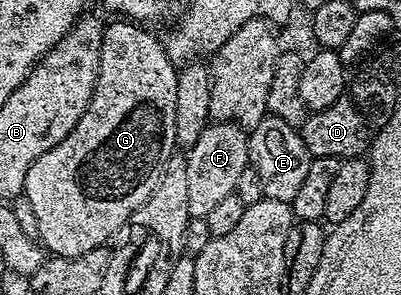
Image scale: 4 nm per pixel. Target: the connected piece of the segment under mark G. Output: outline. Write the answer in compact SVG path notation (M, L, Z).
M133 21L114 22L118 23L107 22L102 28L96 85L76 129L60 145L36 157L28 169L24 197L36 212L37 238L54 257L75 259L107 243L112 233L148 201L176 151L176 65L168 57L163 40L150 32L153 30Z

